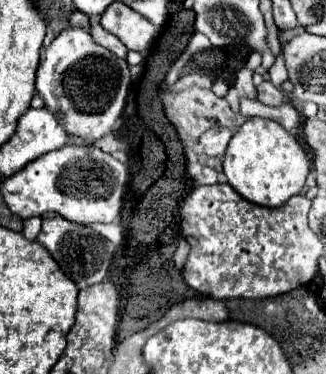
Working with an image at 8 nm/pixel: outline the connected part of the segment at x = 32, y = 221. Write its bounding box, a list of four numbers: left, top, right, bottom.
[22,217,42,240]

